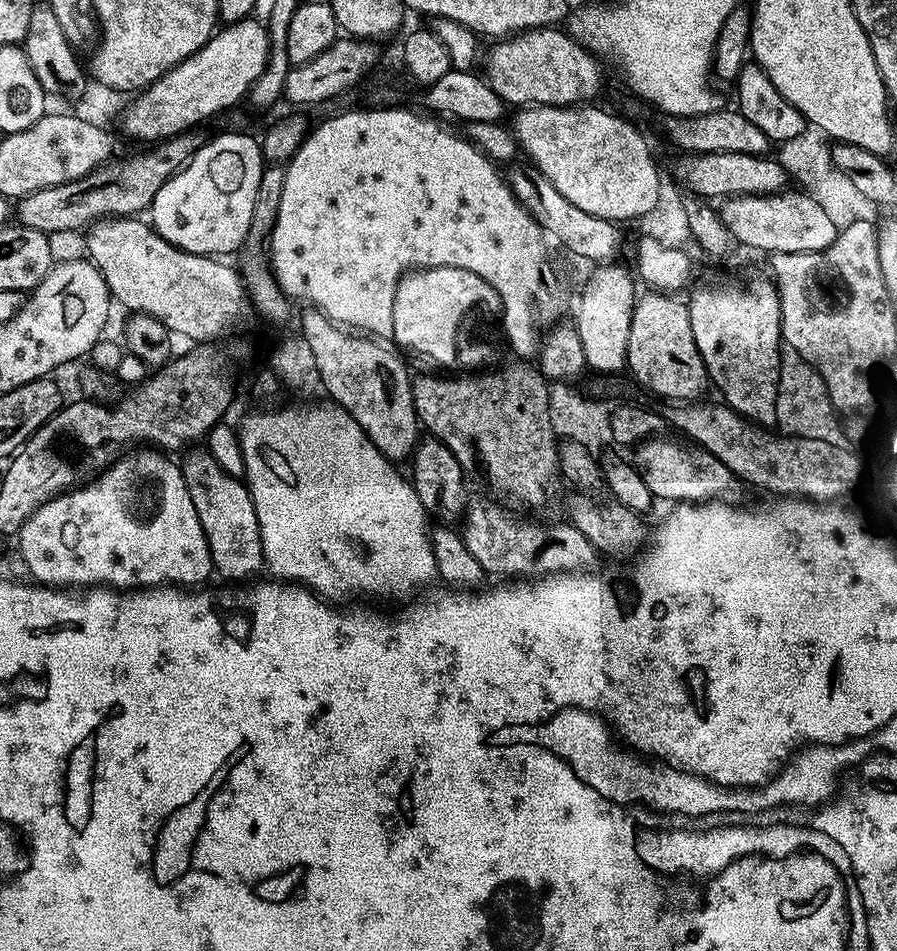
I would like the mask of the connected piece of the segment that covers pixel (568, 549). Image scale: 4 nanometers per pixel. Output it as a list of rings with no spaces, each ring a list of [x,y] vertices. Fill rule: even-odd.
[[[476,500],[467,505],[461,524],[460,535],[465,547],[490,576],[496,574],[506,575],[506,578],[540,578],[560,572],[593,571],[599,565],[597,550],[580,530],[566,520],[549,531],[534,522],[517,522],[512,513],[496,510],[494,505]],[[551,542],[558,542],[558,552],[540,553]]]

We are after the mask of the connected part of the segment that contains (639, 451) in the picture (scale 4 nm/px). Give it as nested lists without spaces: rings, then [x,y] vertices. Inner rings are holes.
[[[649,438],[635,445],[635,463],[642,469],[644,482],[657,501],[671,502],[719,502],[721,504],[739,505],[746,491],[745,485],[718,458],[714,458],[702,448],[691,443],[679,444],[676,440]]]

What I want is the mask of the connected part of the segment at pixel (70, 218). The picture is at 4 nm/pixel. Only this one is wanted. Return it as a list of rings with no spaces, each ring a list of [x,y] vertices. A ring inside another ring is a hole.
[[[196,130],[182,132],[180,135],[172,137],[171,140],[157,143],[153,147],[156,148],[153,152],[144,152],[141,156],[132,156],[129,160],[116,158],[107,164],[101,164],[99,168],[82,177],[82,179],[31,192],[30,195],[21,197],[17,203],[19,204],[17,221],[31,229],[54,234],[54,232],[68,232],[82,227],[85,229],[97,222],[97,220],[106,220],[118,216],[135,217],[140,214],[140,211],[143,210],[144,212],[152,207],[155,192],[161,190],[163,184],[183,168],[195,152],[205,144],[205,137],[200,137],[198,133],[199,131]]]

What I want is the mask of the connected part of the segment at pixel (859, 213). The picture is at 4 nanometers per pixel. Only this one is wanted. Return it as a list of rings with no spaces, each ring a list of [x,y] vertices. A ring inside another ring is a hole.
[[[807,128],[798,136],[781,143],[779,150],[780,164],[793,179],[798,178],[802,182],[801,187],[822,206],[838,232],[854,222],[874,222],[877,219],[878,206],[871,203],[866,194],[859,192],[858,186],[848,175],[842,174],[833,165],[831,145],[819,129]]]

